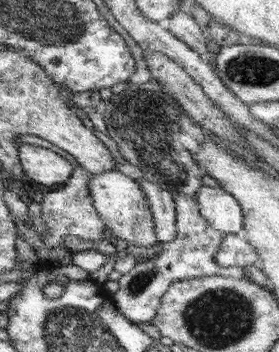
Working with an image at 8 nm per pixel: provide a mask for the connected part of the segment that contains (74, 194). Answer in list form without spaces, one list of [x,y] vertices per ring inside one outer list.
[[[79,164],[73,170],[71,180],[64,184],[63,187],[44,195],[40,206],[42,207],[41,217],[46,226],[45,245],[49,250],[52,248],[64,248],[63,243],[65,243],[67,235],[90,242],[91,239],[101,239],[101,235],[105,235],[106,224],[93,204],[91,189],[89,189],[91,178],[93,178],[93,173]]]

